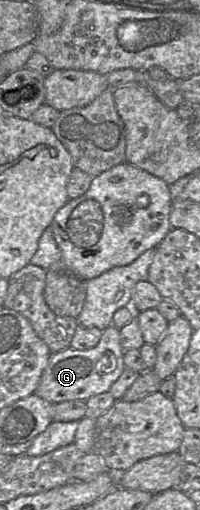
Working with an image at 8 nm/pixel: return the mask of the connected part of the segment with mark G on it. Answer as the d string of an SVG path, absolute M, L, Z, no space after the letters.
M110 325L103 330L100 341L93 348L76 350L68 347L52 353L34 393L51 403L86 401L92 396L108 392L124 369L124 349L120 342L120 331L114 325Z

